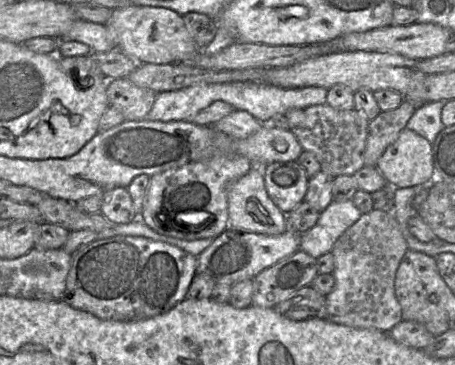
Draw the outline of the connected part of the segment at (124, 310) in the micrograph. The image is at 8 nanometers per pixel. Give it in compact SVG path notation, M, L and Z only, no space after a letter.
M127 235L97 239L72 254L72 264L61 300L75 309L89 312L103 320L144 320L164 314L186 299L196 270L196 256L166 242Z

